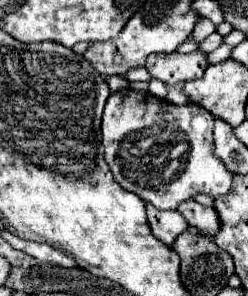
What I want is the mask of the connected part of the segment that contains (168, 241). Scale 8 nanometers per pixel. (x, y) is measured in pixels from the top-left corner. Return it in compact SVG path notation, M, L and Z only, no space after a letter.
M146 204L146 214L154 236L166 246L172 246L176 236L180 236L188 228L186 218L176 210L158 210L152 204Z

